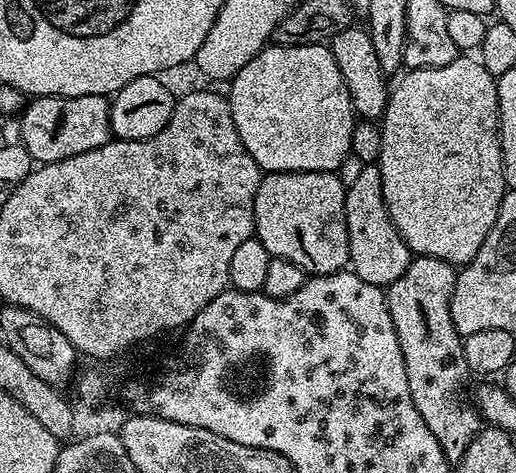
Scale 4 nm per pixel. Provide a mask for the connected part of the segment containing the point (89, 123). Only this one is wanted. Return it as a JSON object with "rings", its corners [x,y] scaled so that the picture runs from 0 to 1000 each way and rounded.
{"rings":[[[72,201],[37,237],[35,258],[43,298],[72,347],[120,340],[128,332],[190,315],[219,292],[213,218],[200,201]]]}

